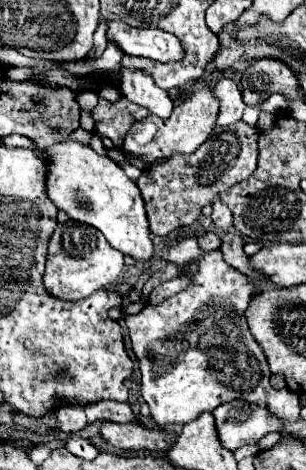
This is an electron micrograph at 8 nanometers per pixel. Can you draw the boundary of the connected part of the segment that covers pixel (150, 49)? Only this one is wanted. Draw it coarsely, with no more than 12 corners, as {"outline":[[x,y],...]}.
{"outline":[[106,21],[108,41],[126,55],[160,63],[184,57],[160,29]]}

